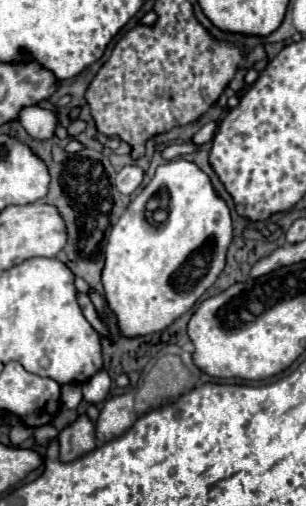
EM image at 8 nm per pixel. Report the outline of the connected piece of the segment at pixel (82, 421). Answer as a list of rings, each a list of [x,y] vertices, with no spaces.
[[[80,414],[72,424],[68,424],[58,434],[58,440],[60,460],[72,462],[94,448],[94,422],[86,414]]]

